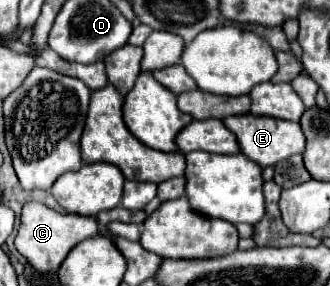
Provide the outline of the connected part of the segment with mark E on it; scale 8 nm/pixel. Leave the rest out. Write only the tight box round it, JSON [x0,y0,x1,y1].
[223,114,305,168]

